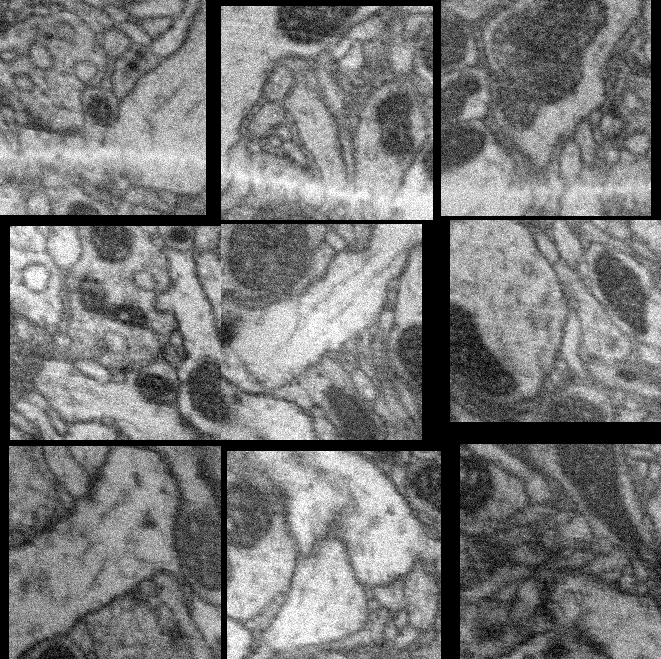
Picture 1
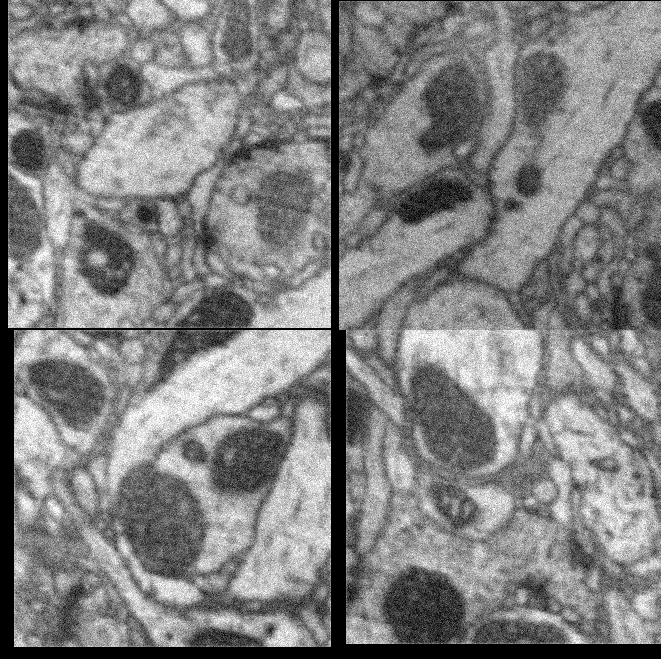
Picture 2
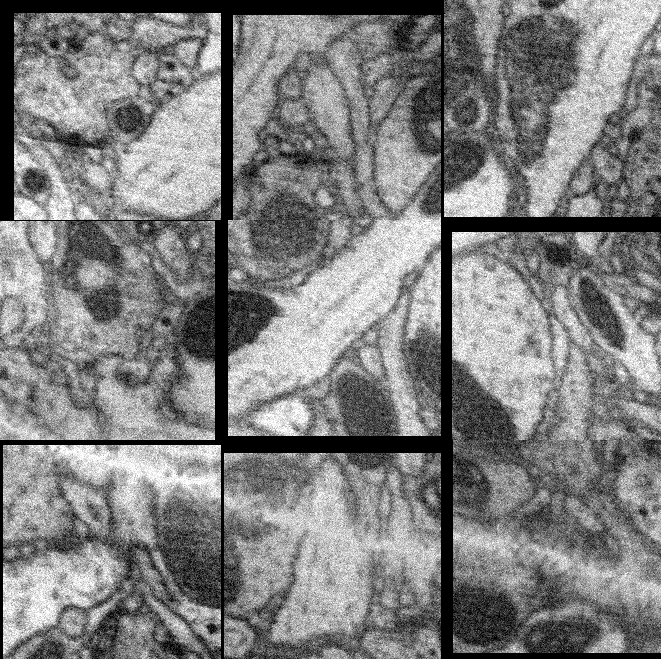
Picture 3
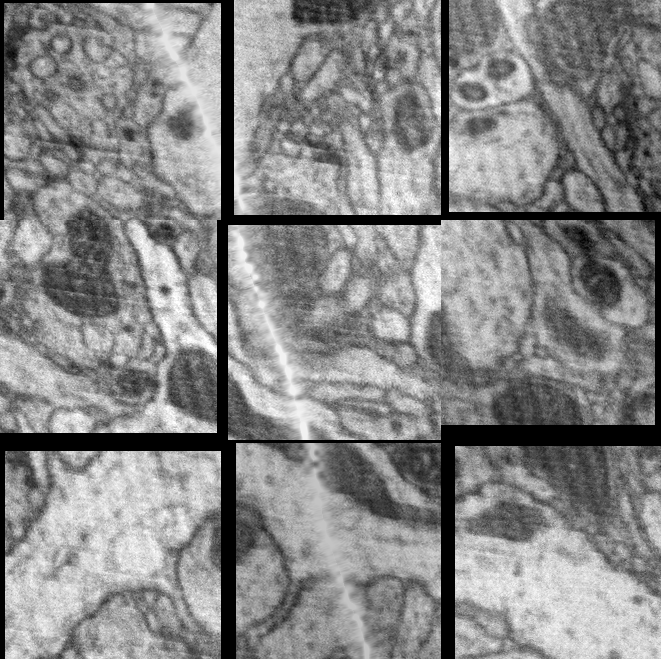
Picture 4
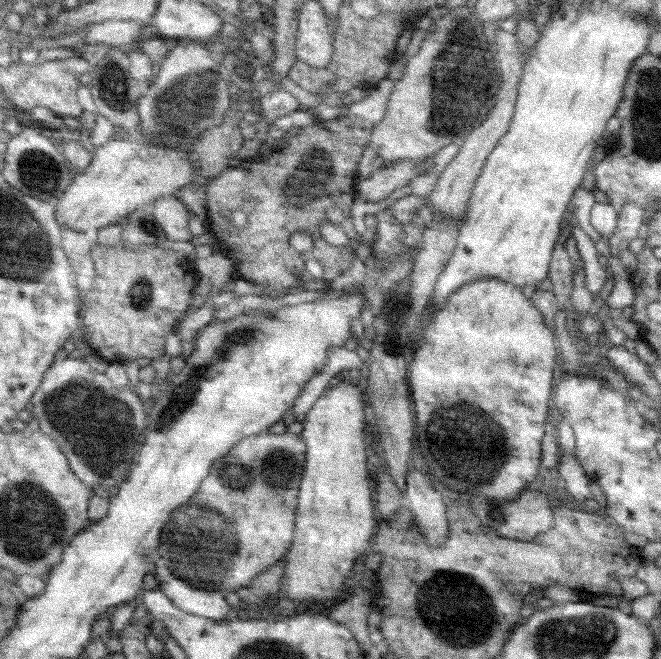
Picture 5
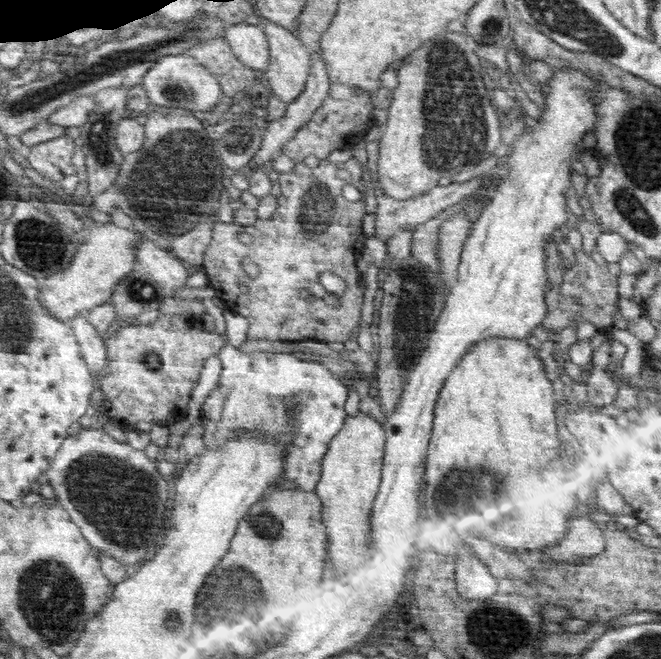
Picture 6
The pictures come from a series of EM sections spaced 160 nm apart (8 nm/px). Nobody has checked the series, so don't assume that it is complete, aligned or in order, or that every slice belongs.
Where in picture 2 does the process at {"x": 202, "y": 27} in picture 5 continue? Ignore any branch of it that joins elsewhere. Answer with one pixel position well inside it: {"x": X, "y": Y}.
{"x": 189, "y": 7}

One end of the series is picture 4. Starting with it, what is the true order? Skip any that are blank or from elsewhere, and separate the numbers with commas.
4, 1, 3, 2, 5, 6

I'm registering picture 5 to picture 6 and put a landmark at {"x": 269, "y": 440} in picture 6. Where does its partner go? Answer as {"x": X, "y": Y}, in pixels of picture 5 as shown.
{"x": 257, "y": 385}

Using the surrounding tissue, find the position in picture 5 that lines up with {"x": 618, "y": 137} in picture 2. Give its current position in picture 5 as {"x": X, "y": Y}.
{"x": 619, "y": 109}

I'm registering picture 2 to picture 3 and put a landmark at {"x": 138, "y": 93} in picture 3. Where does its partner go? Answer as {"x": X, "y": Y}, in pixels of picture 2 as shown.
{"x": 136, "y": 69}

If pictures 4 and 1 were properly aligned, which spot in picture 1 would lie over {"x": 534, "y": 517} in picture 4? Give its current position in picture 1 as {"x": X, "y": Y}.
{"x": 548, "y": 522}

